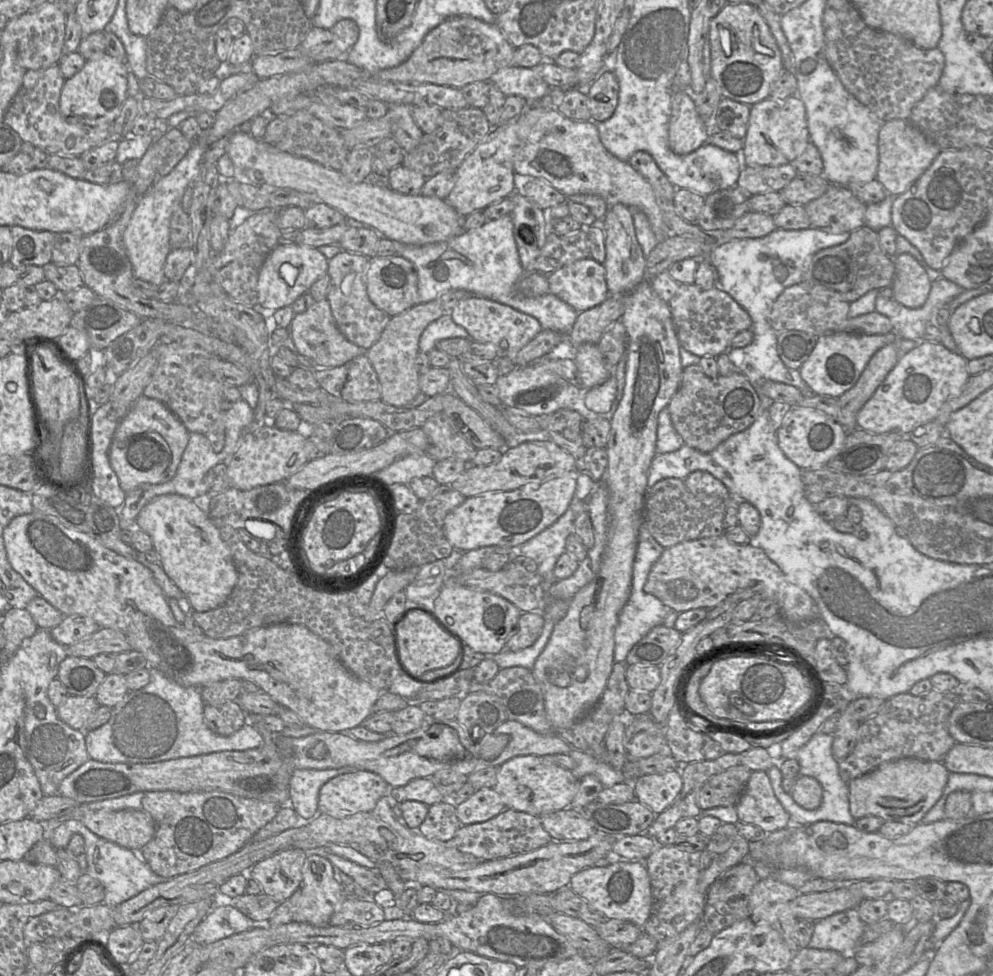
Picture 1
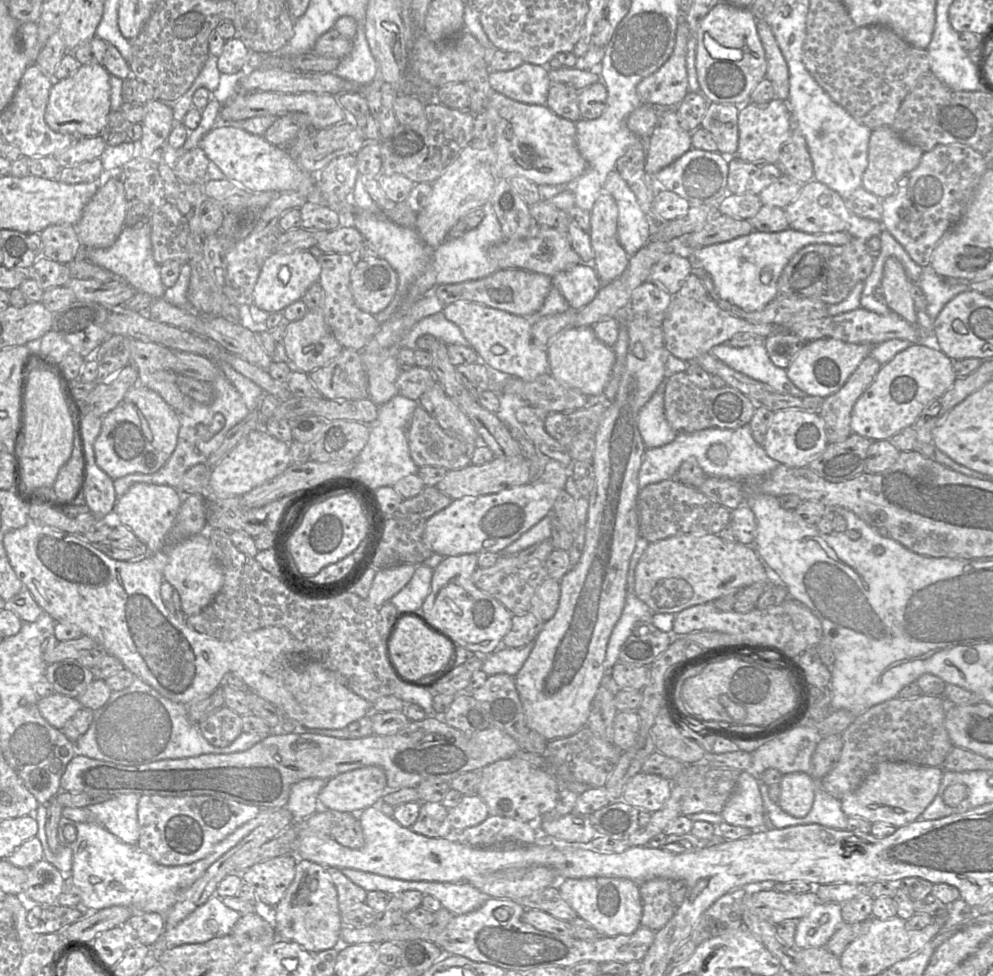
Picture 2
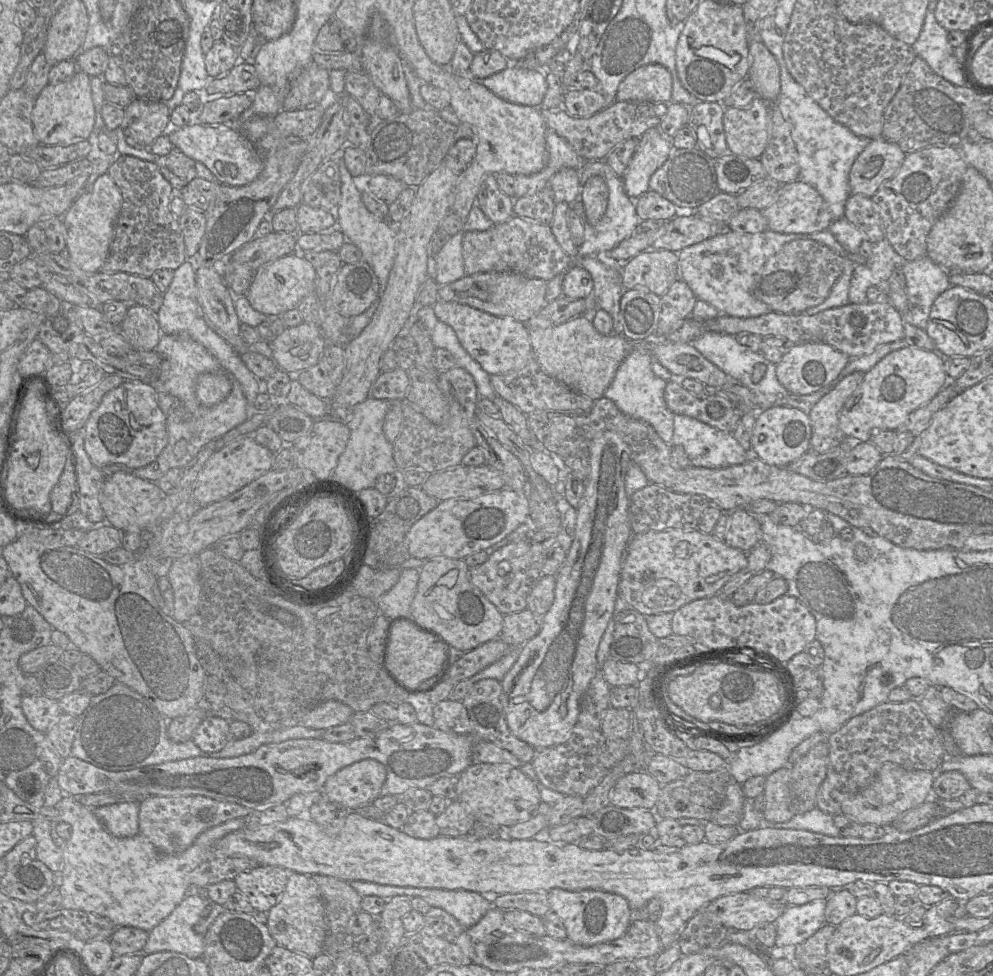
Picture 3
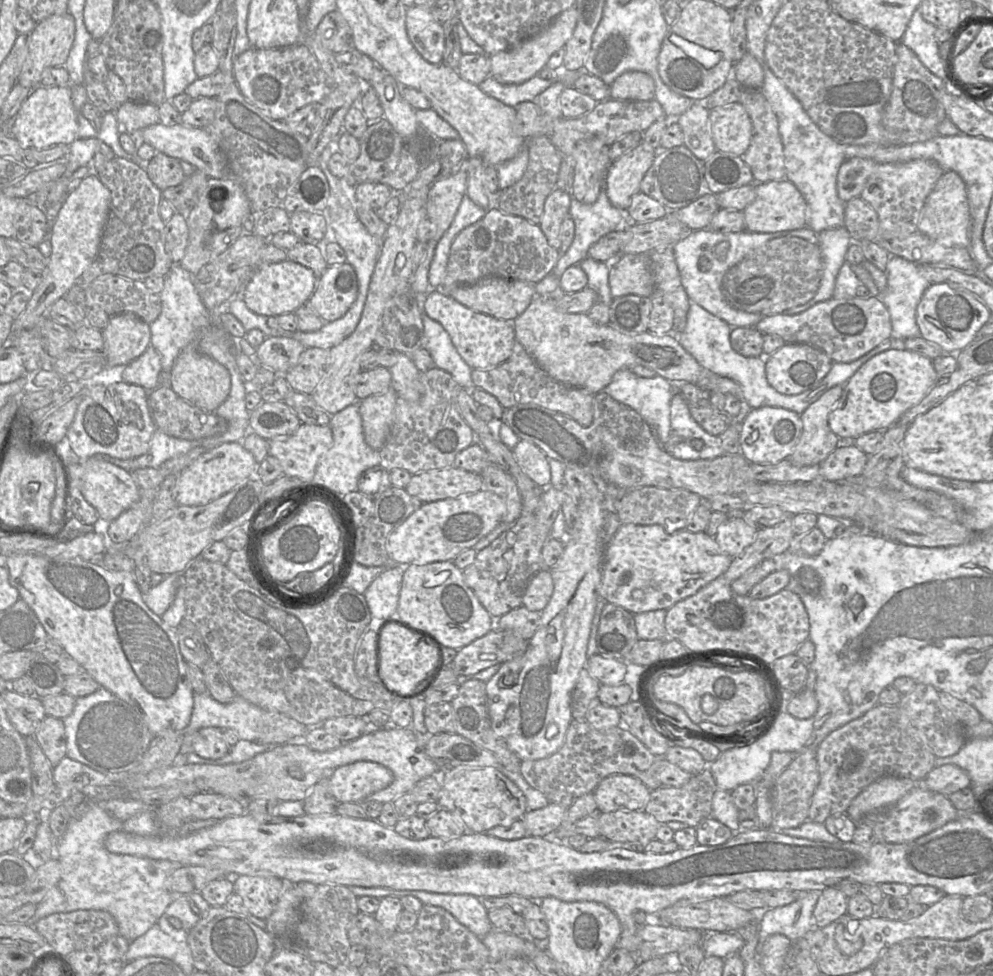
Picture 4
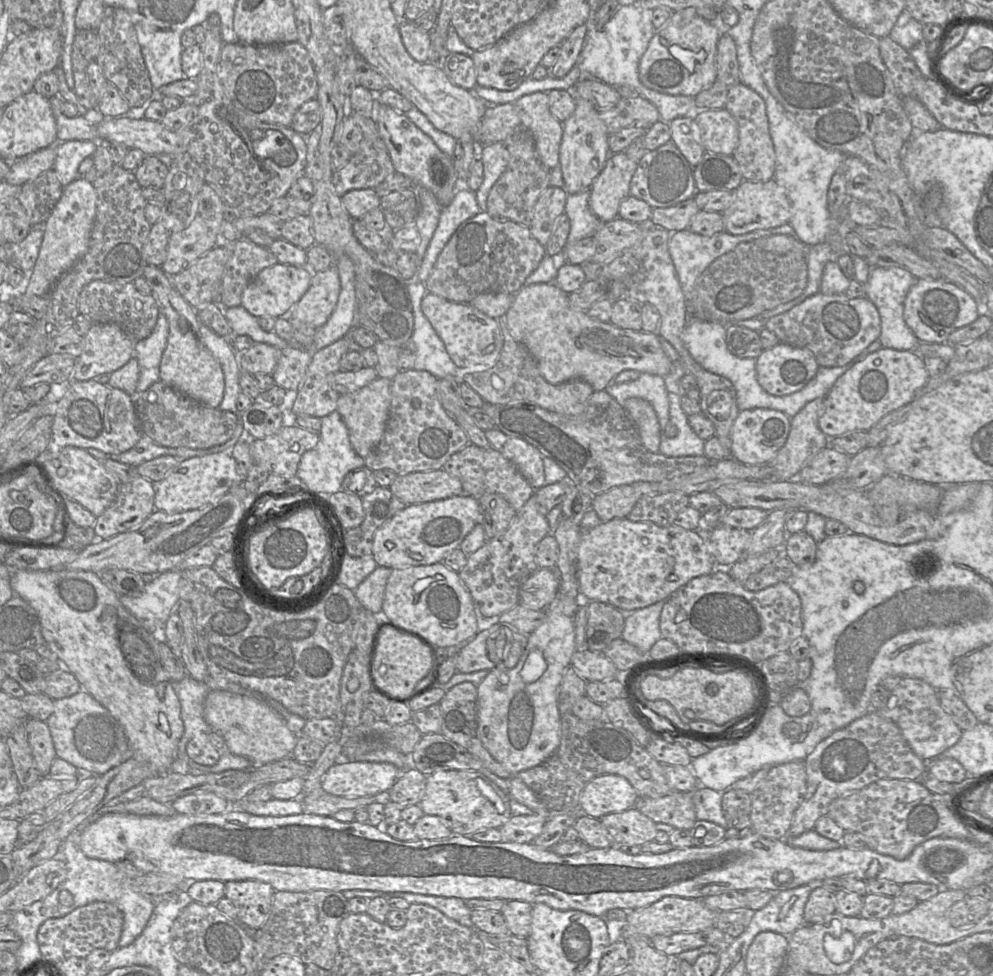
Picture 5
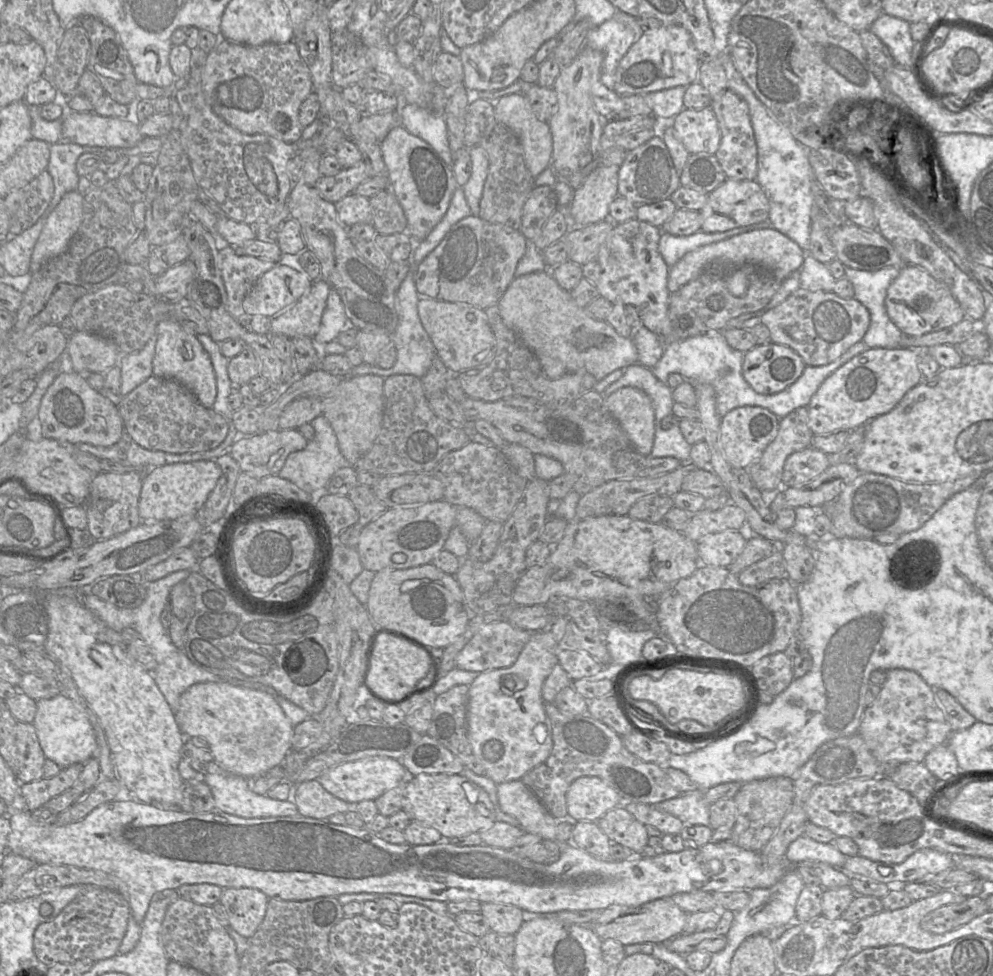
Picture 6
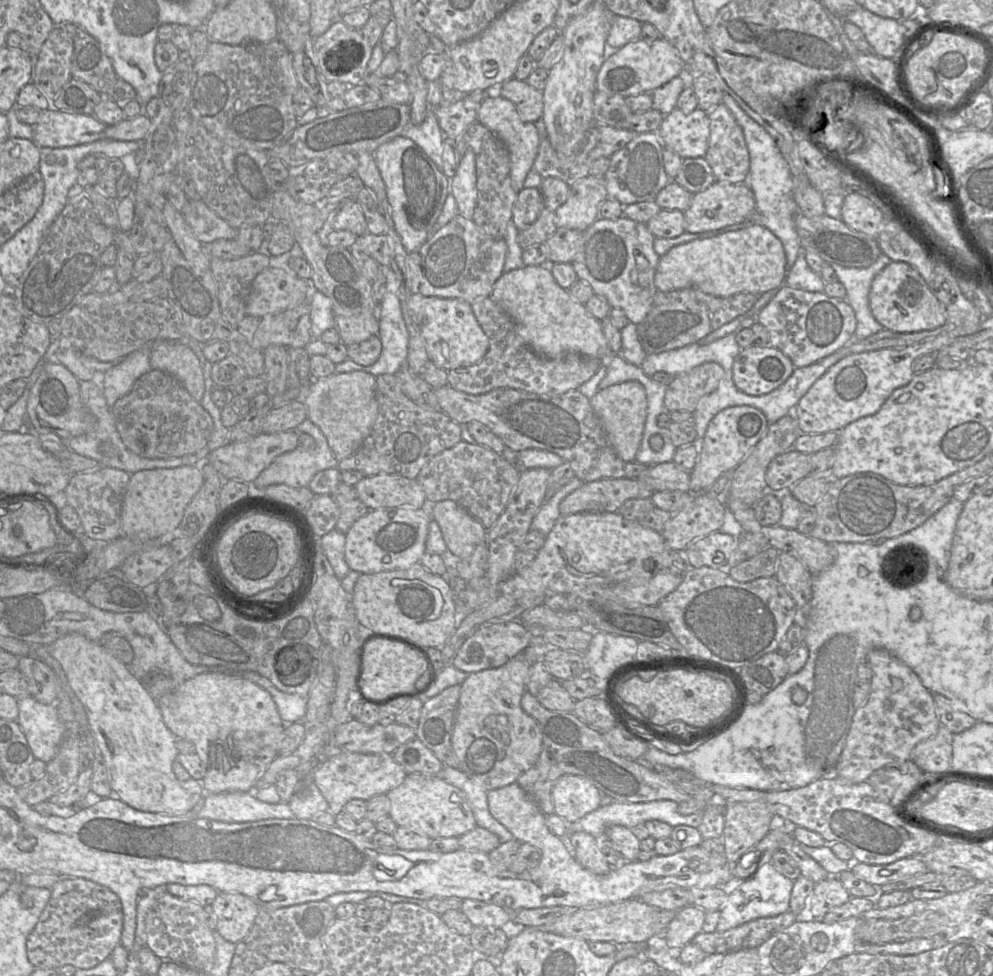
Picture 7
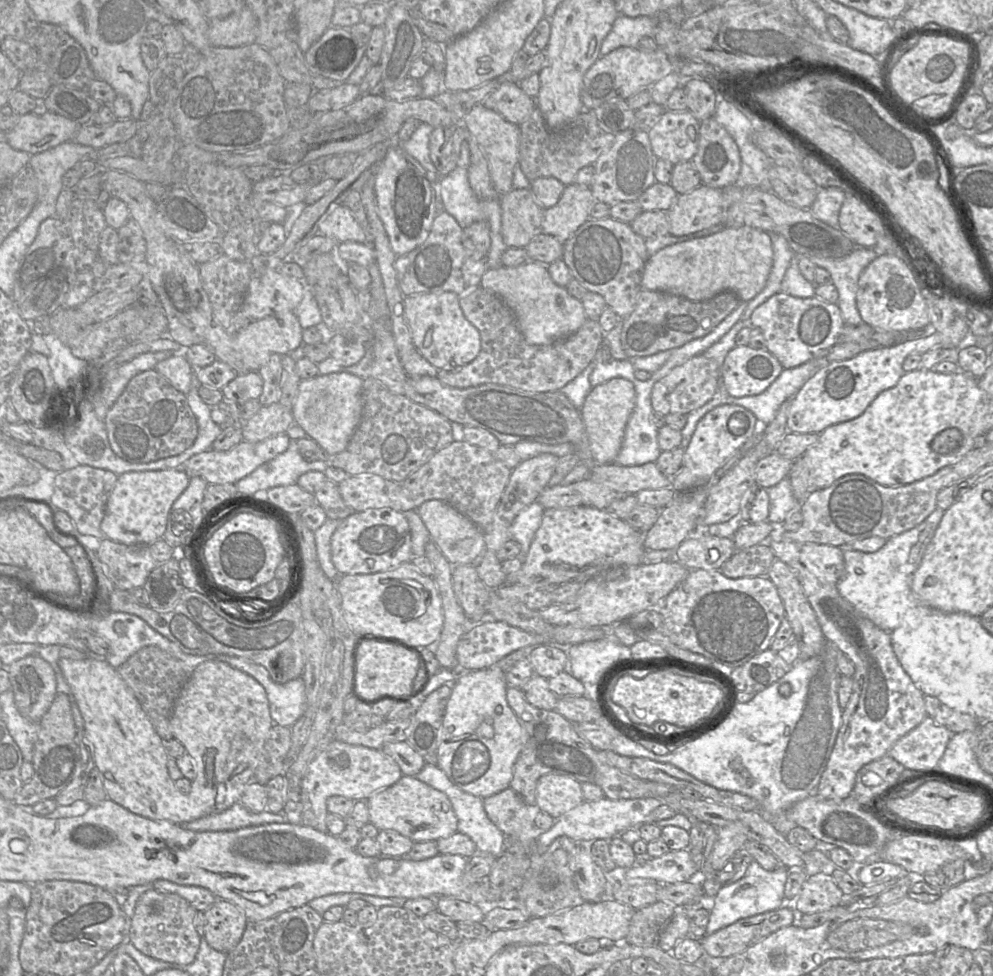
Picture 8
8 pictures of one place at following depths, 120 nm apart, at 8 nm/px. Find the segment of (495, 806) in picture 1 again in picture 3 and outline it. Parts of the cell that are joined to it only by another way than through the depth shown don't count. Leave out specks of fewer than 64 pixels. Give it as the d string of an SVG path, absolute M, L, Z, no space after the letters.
M452 800L442 813L436 815L436 824L442 836L467 836L475 822L459 800Z

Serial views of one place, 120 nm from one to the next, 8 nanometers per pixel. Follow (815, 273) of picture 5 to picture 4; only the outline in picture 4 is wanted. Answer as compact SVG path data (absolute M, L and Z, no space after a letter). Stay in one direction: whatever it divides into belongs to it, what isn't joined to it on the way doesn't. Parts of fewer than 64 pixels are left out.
M843 227L824 230L819 233L818 245L820 247L824 269L819 288L815 296L807 303L790 308L782 315L800 314L819 302L833 298L836 277L845 261L849 246L853 243L849 232Z

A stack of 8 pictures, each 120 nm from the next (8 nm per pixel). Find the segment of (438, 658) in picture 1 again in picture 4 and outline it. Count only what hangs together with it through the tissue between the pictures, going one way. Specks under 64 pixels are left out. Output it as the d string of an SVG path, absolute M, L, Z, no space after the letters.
M392 623L382 632L376 669L384 686L402 696L408 696L431 673L436 665L437 657L438 649L433 643L419 634Z

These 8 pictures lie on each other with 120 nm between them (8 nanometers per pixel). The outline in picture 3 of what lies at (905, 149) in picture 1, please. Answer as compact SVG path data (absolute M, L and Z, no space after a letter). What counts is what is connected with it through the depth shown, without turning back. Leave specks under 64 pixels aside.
M882 137L869 140L849 173L851 194L872 197L880 186L900 170L906 153Z

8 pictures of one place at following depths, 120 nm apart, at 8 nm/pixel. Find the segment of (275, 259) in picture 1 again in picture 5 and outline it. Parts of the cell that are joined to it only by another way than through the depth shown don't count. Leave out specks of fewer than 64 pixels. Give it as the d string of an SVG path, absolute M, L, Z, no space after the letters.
M278 262L259 272L244 289L241 305L257 318L264 316L280 318L281 316L286 316L307 292L312 274L308 267Z

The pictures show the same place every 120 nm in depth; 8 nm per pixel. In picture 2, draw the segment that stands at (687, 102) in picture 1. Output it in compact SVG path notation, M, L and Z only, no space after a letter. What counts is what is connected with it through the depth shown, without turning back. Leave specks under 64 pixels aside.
M676 108L668 109L645 141L645 171L654 176L691 148L691 132L680 126Z

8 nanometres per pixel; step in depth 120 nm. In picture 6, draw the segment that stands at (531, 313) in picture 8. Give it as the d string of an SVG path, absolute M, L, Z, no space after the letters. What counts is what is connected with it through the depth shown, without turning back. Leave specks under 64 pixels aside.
M550 270L515 277L498 304L505 325L537 356L549 379L585 369L599 381L618 369L638 362L632 338L620 336L605 320L593 318L562 289Z

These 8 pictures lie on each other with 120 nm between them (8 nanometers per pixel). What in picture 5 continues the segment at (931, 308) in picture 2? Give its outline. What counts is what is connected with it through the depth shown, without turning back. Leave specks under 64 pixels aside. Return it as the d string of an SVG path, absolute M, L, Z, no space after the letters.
M871 267L868 280L863 284L866 298L877 308L881 320L881 333L878 341L883 348L916 351L921 343L904 320L904 301L916 278L900 267Z

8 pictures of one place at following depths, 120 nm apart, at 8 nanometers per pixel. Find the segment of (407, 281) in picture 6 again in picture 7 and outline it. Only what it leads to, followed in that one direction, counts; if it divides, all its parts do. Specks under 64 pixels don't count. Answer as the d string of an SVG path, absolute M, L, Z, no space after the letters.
M381 266L380 272L385 276L386 289L383 299L378 304L378 337L382 344L381 354L378 360L369 366L362 366L354 361L347 359L344 362L335 364L335 373L349 373L353 371L363 371L374 375L395 375L402 367L406 367L408 354L409 333L407 331L405 321L402 315L401 303L399 299L400 283L396 279L394 272L389 266Z

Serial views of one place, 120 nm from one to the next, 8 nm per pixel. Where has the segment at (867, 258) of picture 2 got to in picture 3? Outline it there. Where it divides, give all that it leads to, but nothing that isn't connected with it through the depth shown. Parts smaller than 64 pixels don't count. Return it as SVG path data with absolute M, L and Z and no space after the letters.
M793 240L765 263L758 275L753 296L781 314L800 314L823 303L847 265L855 265L849 257L841 256L814 240Z

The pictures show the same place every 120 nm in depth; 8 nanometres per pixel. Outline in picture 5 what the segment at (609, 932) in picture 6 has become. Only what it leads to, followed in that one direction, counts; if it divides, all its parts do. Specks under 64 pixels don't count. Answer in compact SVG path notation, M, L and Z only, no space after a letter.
M668 896L638 909L628 910L625 920L625 931L635 932L652 938L656 935L671 935L681 932L698 932L717 926L718 915L722 911L709 909L702 899Z

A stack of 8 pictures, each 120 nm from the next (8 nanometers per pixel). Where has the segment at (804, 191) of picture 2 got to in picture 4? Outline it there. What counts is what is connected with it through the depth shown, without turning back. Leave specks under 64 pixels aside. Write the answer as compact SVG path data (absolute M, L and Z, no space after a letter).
M787 179L756 183L755 199L744 210L746 231L772 233L807 227L807 204L796 186Z

